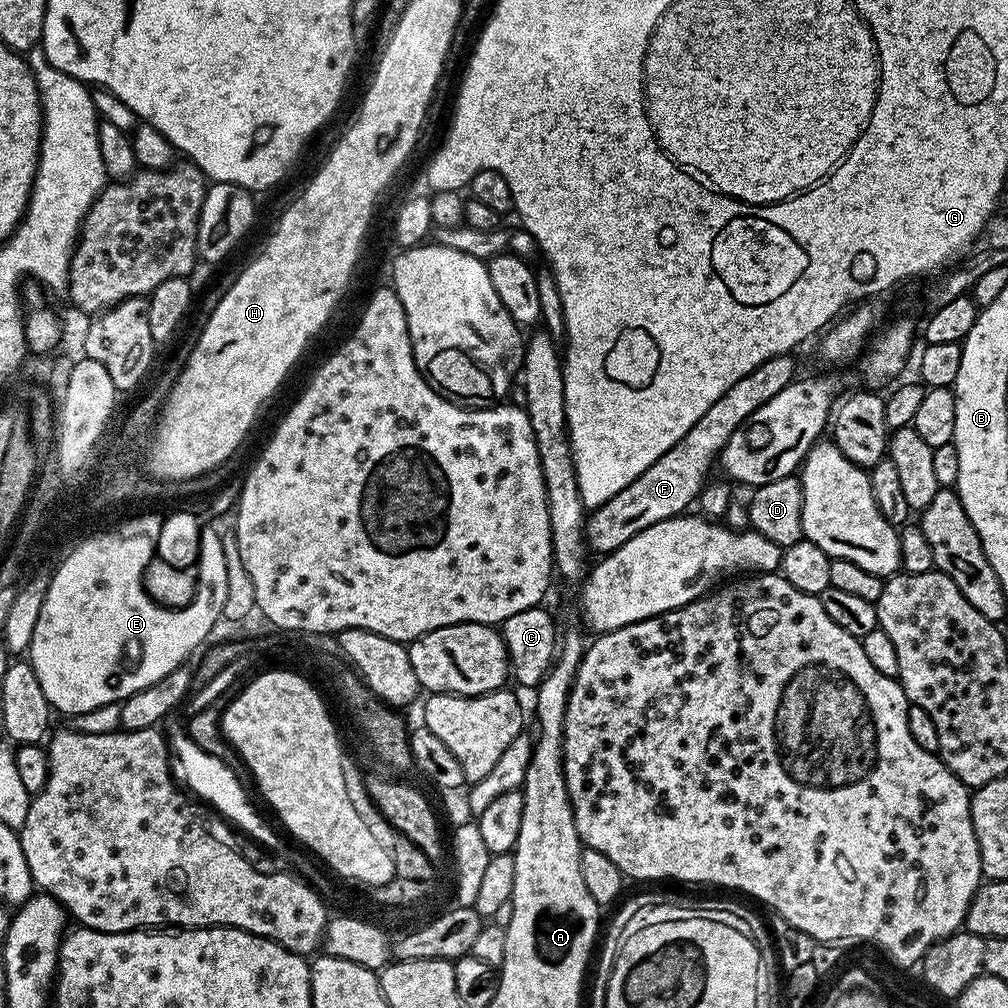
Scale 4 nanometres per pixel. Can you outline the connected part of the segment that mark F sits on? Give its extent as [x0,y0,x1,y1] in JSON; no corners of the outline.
[584,355,797,554]

